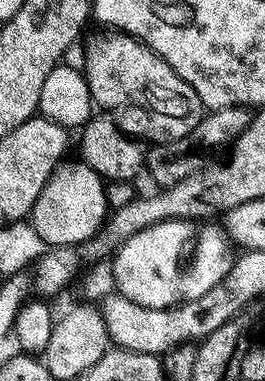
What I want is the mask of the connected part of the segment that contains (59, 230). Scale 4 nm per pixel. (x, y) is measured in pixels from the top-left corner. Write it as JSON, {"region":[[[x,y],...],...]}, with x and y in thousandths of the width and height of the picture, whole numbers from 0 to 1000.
{"region":[[[249,425],[177,478],[147,530],[125,543],[117,585],[189,654],[309,646],[362,627],[419,564],[396,507],[404,483],[343,436]]]}

